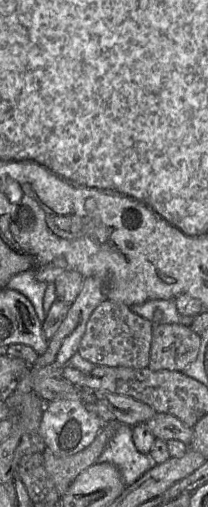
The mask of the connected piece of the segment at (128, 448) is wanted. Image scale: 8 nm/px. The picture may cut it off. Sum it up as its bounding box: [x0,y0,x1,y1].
[97,424,156,486]

